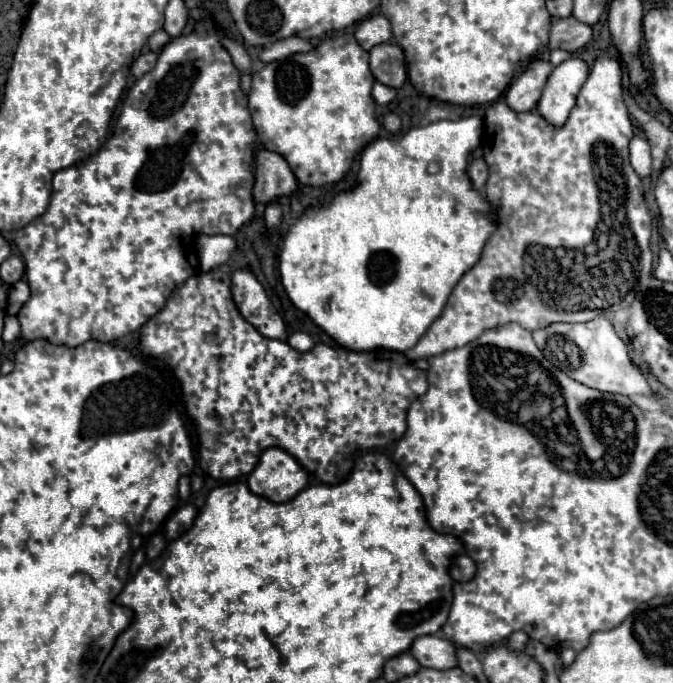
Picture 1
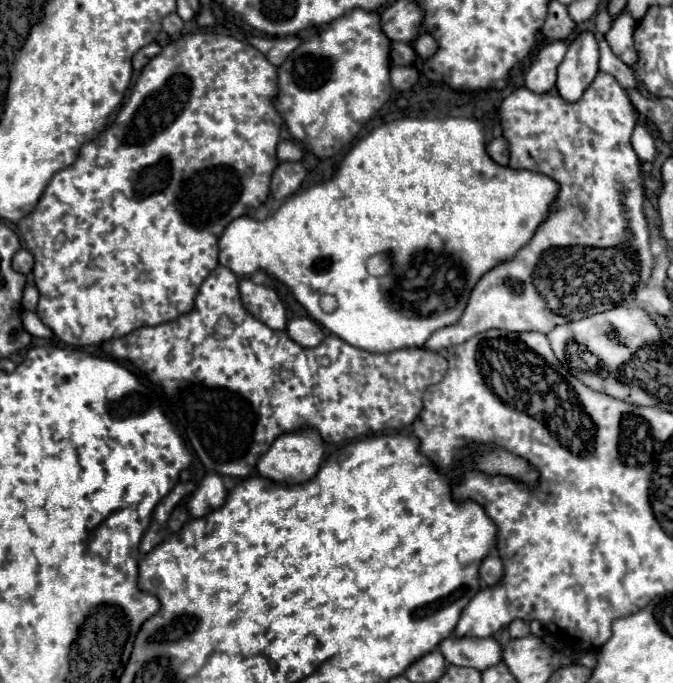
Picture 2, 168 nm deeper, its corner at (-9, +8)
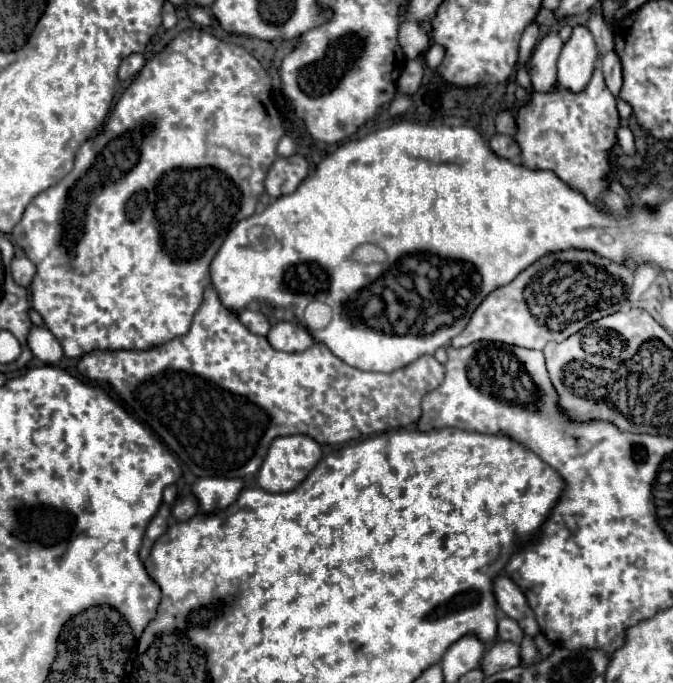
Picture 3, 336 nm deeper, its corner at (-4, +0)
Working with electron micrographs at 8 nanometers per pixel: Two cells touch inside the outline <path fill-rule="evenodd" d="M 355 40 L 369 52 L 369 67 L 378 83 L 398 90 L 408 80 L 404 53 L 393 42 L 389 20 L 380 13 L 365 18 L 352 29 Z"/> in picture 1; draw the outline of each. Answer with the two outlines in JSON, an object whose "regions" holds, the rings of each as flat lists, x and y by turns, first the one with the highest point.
{"regions":[[[380,13,365,18,356,24,352,31,357,43,367,52,380,43,393,41,389,20]],[[393,41,380,43,369,52,369,67,378,83,398,90,408,80,402,49]]]}

